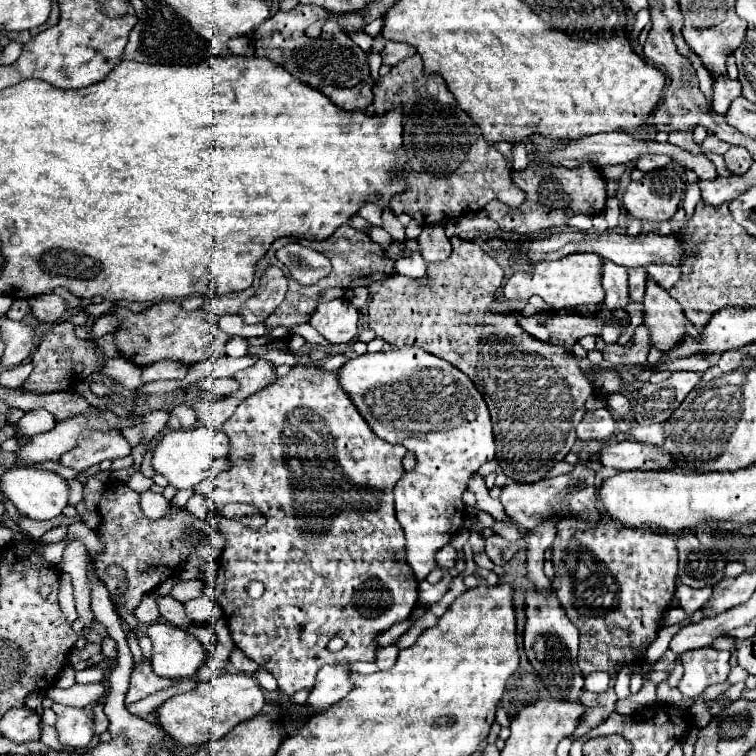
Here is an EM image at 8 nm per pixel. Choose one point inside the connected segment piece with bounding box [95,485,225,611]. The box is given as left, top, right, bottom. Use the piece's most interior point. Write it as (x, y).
(148, 551)

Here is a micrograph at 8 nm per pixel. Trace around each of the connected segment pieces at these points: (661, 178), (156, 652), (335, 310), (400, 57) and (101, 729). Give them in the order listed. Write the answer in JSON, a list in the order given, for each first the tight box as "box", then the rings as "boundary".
[{"box":[623,165,683,221],"boundary":[[[667,165],[657,171],[645,173],[641,181],[631,181],[623,205],[635,219],[665,221],[675,215],[683,195],[683,179]]]},{"box":[147,623,207,679],"boundary":[[[151,623],[147,637],[153,643],[151,667],[159,677],[191,679],[207,659],[201,641],[171,623]]]},{"box":[311,299,359,343],"boundary":[[[333,299],[321,303],[311,315],[315,327],[329,343],[349,343],[357,335],[359,311],[347,299]]]},{"box":[381,41,416,67],"boundary":[[[389,41],[385,45],[385,49],[381,51],[381,59],[383,59],[383,64],[393,67],[415,53],[416,49],[413,46],[406,43]]]},{"box":[93,707,109,735],"boundary":[[[93,707],[93,715],[95,715],[93,733],[95,733],[95,735],[105,733],[105,731],[107,731],[107,725],[109,725],[109,719],[107,719],[107,715],[103,713],[103,707]]]}]

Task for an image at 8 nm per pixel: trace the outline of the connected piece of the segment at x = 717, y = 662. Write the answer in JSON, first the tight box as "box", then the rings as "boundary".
{"box":[677,647,731,699],"boundary":[[[711,647],[683,653],[679,659],[685,663],[685,679],[679,681],[677,689],[685,699],[697,699],[709,685],[725,683],[731,673],[729,657],[729,651],[715,651]]]}

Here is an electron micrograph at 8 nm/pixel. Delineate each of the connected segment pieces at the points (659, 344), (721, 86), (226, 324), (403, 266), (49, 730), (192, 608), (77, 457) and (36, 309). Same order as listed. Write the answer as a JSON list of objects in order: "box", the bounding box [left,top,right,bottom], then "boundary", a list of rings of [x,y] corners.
[{"box":[643,279,687,351],"boundary":[[[653,279],[647,281],[643,305],[643,325],[649,329],[651,341],[657,349],[667,351],[687,335],[687,319],[681,305]]]},{"box":[711,77,741,113],"boundary":[[[713,77],[713,101],[711,107],[717,113],[725,113],[735,97],[741,95],[741,81],[725,77]]]},{"box":[219,315,267,337],"boundary":[[[223,315],[219,321],[219,327],[229,333],[229,335],[239,335],[239,337],[267,337],[267,329],[259,325],[245,325],[241,317],[237,315]]]},{"box":[397,239,425,279],"boundary":[[[407,239],[407,247],[411,247],[411,257],[399,259],[399,263],[397,263],[397,273],[417,279],[417,277],[421,277],[419,271],[425,271],[425,261],[423,261],[423,257],[421,257],[417,239]]]},{"box":[40,723,65,751],"boundary":[[[44,723],[41,725],[40,741],[55,751],[62,751],[65,748],[58,740],[57,734],[55,734],[55,728]]]},{"box":[185,593,223,625],"boundary":[[[203,593],[199,599],[187,601],[185,613],[193,623],[203,623],[203,625],[213,625],[217,619],[223,617],[221,605],[213,601],[213,597],[207,593]]]},{"box":[29,431,131,480],"boundary":[[[113,431],[113,433],[89,433],[75,449],[63,453],[59,462],[47,461],[29,467],[53,471],[65,480],[70,480],[79,473],[85,473],[89,467],[93,467],[105,459],[113,461],[113,459],[125,457],[129,453],[131,453],[131,445],[127,443],[127,439],[121,433],[117,433],[117,431]]]},{"box":[29,293,69,323],"boundary":[[[53,293],[33,297],[33,299],[29,299],[29,305],[31,305],[33,317],[37,317],[39,321],[45,321],[45,323],[55,323],[55,321],[63,319],[69,309],[67,301]]]}]

